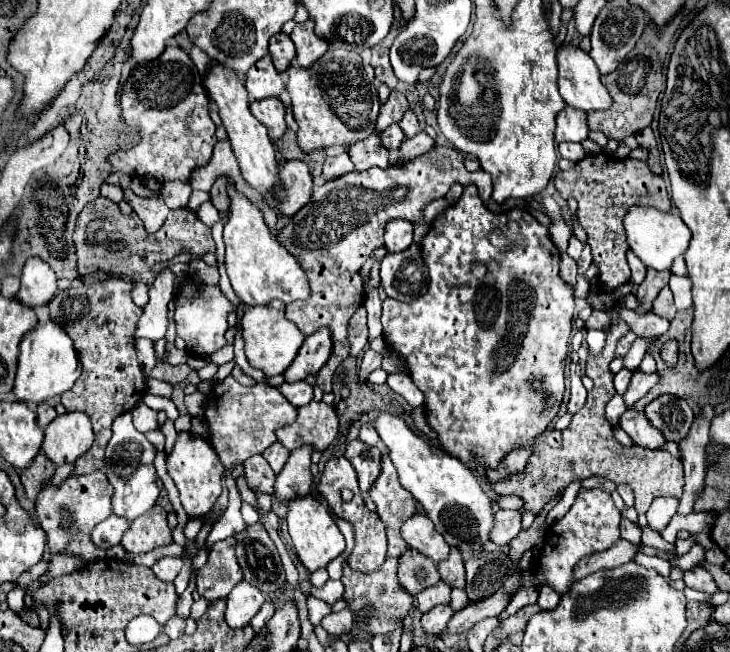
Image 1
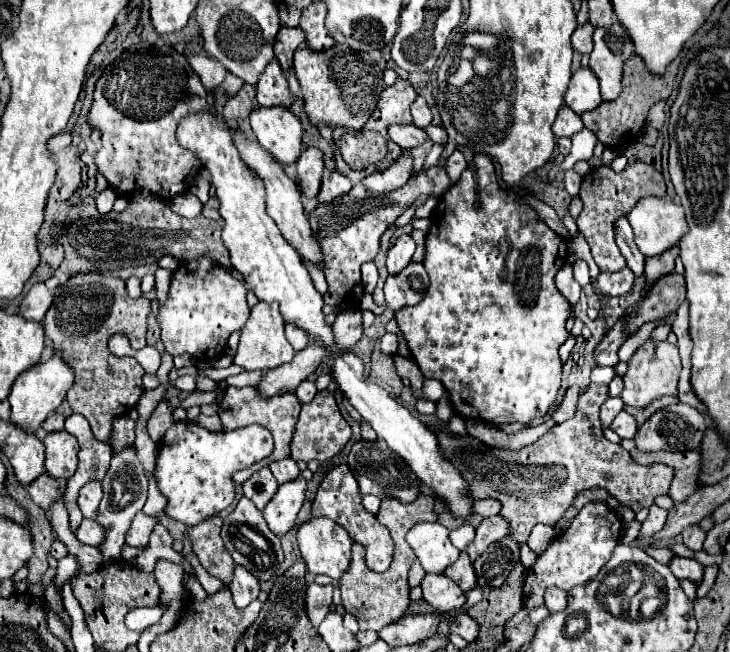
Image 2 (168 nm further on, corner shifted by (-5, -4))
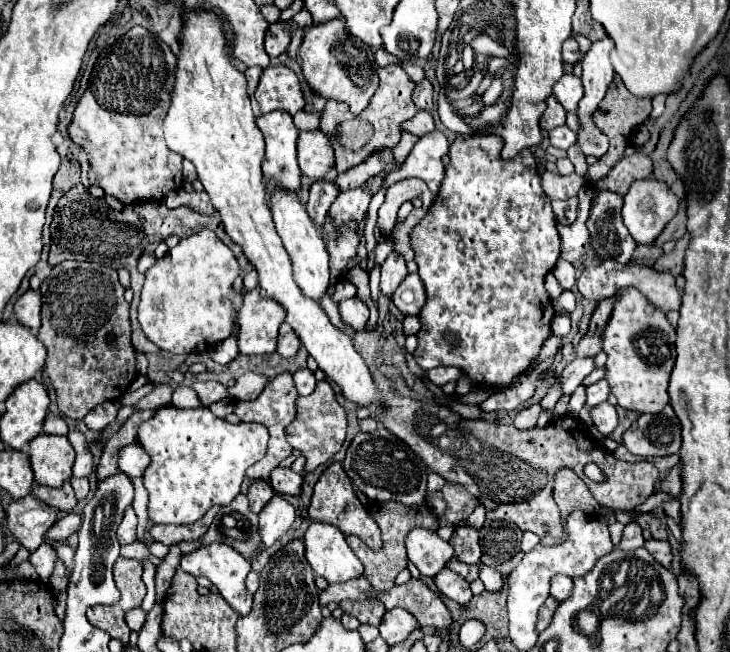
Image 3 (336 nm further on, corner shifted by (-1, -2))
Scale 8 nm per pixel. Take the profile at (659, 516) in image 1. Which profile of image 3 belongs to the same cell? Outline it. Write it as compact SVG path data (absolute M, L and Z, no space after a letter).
M631 522L625 526L623 530L623 538L619 542L619 550L635 550L635 548L641 548L645 544L645 538L643 538L643 528L637 524L637 522Z

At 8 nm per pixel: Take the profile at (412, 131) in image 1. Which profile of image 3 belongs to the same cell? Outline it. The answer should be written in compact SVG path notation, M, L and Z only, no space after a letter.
M421 80L413 92L413 102L419 110L433 110L433 86L429 80Z

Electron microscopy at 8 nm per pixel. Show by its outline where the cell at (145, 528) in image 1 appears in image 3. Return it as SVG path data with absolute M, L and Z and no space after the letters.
M129 506L129 508L125 510L123 522L119 524L117 540L119 540L121 544L131 544L131 542L135 542L135 528L137 528L137 516L135 516L133 508Z

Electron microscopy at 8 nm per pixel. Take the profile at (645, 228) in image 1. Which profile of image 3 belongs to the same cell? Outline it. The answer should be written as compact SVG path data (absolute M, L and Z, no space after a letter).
M647 178L633 182L633 186L629 188L623 204L623 220L637 244L653 244L655 238L665 228L665 224L669 224L671 218L677 214L677 208L679 208L679 198L669 190L669 186L665 182Z

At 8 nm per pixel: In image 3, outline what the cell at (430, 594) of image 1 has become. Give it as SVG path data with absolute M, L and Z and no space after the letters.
M443 568L443 570L433 578L433 582L435 582L437 590L439 590L443 596L447 596L449 600L455 600L455 602L459 602L459 604L463 604L463 606L473 598L473 594L471 594L471 590L469 590L469 582L465 582L459 574L455 574L455 572L449 570L449 568Z

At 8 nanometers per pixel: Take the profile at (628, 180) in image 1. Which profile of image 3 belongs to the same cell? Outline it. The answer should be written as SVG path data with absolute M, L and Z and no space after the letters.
M635 152L631 156L621 158L609 170L609 174L605 178L601 178L593 184L593 190L595 190L595 194L601 192L601 190L613 190L615 194L625 196L633 182L645 180L645 178L651 178L651 176L653 176L653 162L649 160L649 156Z

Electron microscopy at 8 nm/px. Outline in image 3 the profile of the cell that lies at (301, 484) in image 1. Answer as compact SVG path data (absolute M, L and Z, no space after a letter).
M275 494L269 504L259 512L259 528L263 536L263 544L269 548L275 540L279 540L295 522L295 508L281 494Z

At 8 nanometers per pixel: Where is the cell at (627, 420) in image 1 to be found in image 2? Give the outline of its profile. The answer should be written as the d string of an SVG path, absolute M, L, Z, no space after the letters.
M619 412L615 416L615 420L611 422L611 430L619 436L619 438L633 438L637 432L637 422L631 414L627 412Z

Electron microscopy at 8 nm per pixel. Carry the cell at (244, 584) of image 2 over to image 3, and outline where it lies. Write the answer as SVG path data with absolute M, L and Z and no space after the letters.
M209 544L209 546L201 546L197 548L195 552L187 554L181 558L181 564L179 564L185 572L193 574L193 576L207 576L219 590L219 594L227 600L227 604L231 608L235 608L241 616L249 614L251 610L251 602L253 602L253 596L249 594L247 586L245 586L245 578L247 574L251 572L251 564L241 556L237 554L231 546L227 544Z

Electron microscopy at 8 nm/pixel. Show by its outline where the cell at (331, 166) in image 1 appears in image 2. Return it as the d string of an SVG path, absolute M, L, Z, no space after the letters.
M329 172L323 176L323 184L321 184L321 190L319 190L319 196L317 196L317 202L319 204L327 204L327 202L333 202L335 198L347 194L351 190L351 180L341 176L339 172Z

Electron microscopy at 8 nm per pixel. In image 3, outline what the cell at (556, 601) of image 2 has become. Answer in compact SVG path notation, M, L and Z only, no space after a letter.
M553 576L551 578L551 596L557 600L557 602L563 602L569 598L569 592L573 588L573 580L569 576Z

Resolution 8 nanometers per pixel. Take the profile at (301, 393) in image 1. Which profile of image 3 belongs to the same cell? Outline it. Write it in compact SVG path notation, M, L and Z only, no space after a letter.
M309 368L297 370L293 374L293 380L295 380L295 388L297 388L299 396L309 396L313 392L313 388L315 388L315 382L317 382L315 376L313 376L313 372Z

